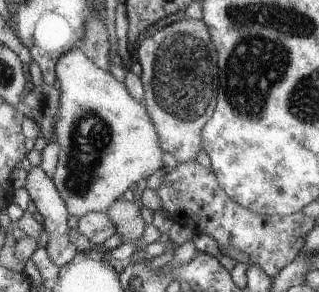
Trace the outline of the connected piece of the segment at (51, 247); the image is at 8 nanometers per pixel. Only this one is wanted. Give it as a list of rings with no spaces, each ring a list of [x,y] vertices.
[[[34,166],[26,177],[24,189],[44,221],[44,232],[48,237],[45,248],[48,257],[61,268],[70,263],[79,252],[69,238],[68,210],[54,182],[40,166]]]

